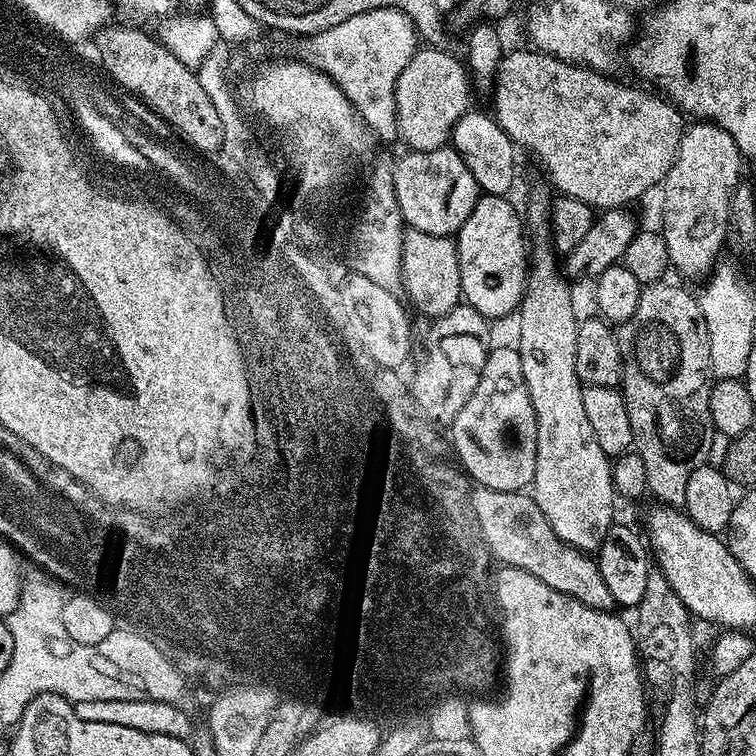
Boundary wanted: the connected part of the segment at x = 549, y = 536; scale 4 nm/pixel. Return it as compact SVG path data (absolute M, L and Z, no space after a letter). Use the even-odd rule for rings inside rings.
M477 487L470 496L470 512L473 517L476 515L474 524L479 539L493 561L501 560L501 565L526 570L526 574L534 574L534 578L546 582L546 586L573 596L594 610L613 611L612 595L610 590L606 590L606 582L595 559L589 553L579 552L574 546L562 542L562 538L554 534L550 522L546 522L546 514L538 510L536 501L527 491L503 492Z

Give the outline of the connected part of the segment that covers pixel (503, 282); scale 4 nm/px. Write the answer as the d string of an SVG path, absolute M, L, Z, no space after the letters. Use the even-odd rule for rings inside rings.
M481 195L455 237L463 299L492 322L519 309L528 282L530 248L524 245L526 226L510 201L508 196Z

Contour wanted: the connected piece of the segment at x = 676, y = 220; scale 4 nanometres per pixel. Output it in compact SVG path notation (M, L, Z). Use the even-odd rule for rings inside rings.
M692 122L684 129L684 137L680 143L678 154L674 158L674 166L664 175L662 189L664 197L660 200L660 220L664 223L662 235L668 251L668 262L684 276L692 276L695 272L711 270L721 259L720 251L725 251L725 240L729 230L731 214L731 199L734 190L742 183L740 176L742 157L734 138L726 134L716 124L707 122Z

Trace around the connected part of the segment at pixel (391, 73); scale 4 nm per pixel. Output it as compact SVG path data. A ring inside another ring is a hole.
M395 6L375 8L354 14L346 22L330 26L330 30L315 32L303 44L303 59L319 72L325 72L343 90L371 135L377 141L395 141L400 131L396 121L396 83L418 50L418 33L410 17Z

